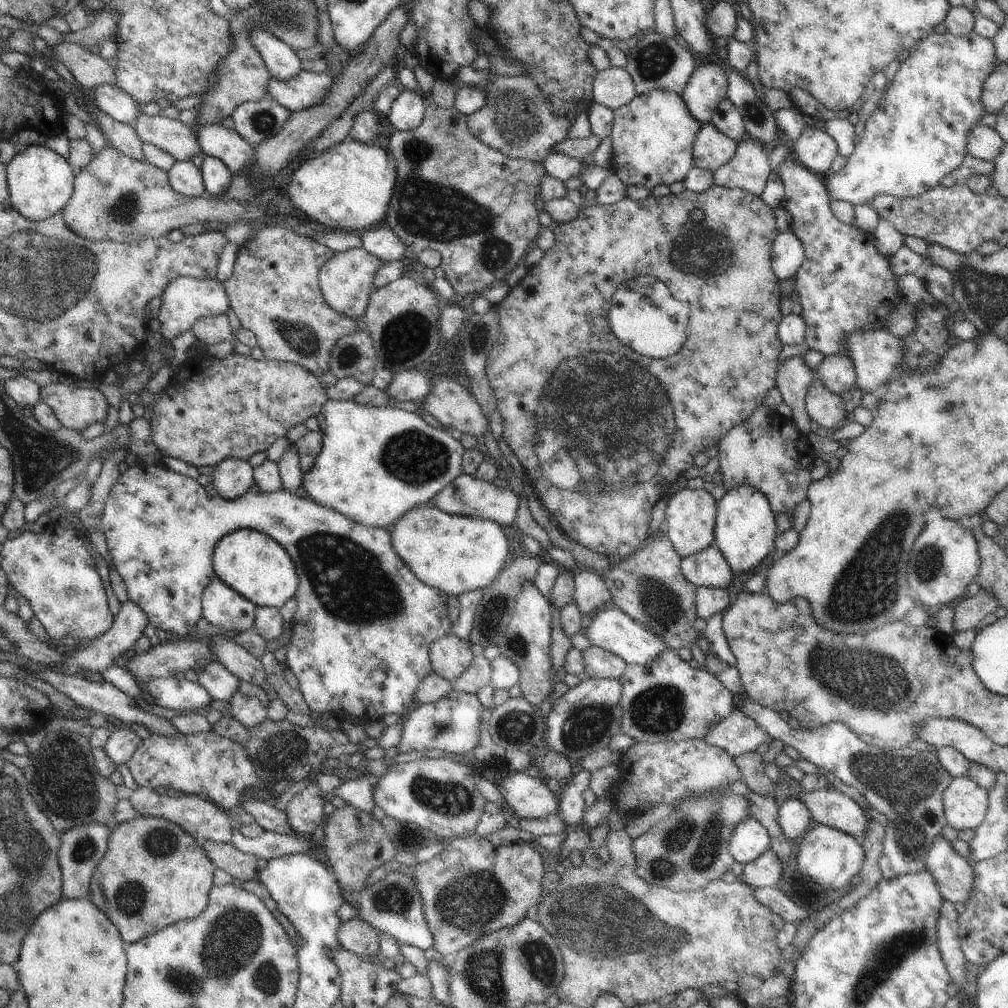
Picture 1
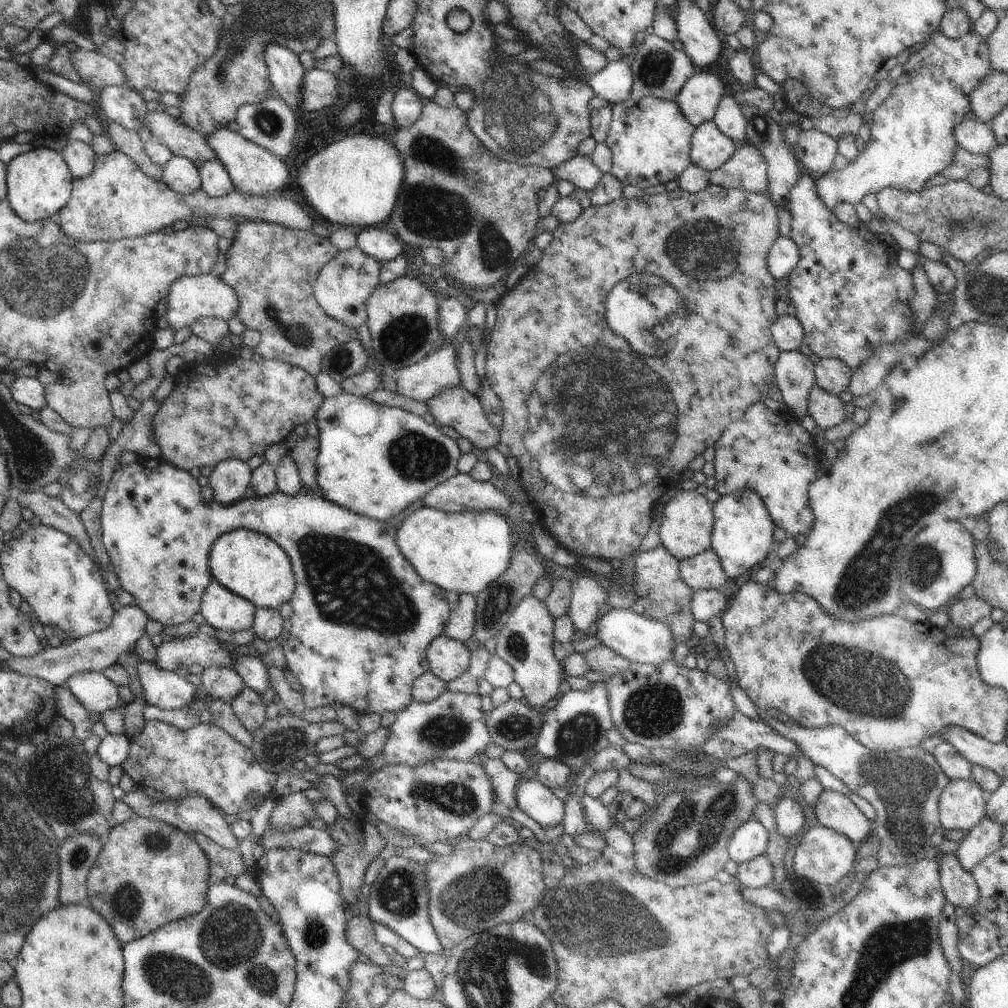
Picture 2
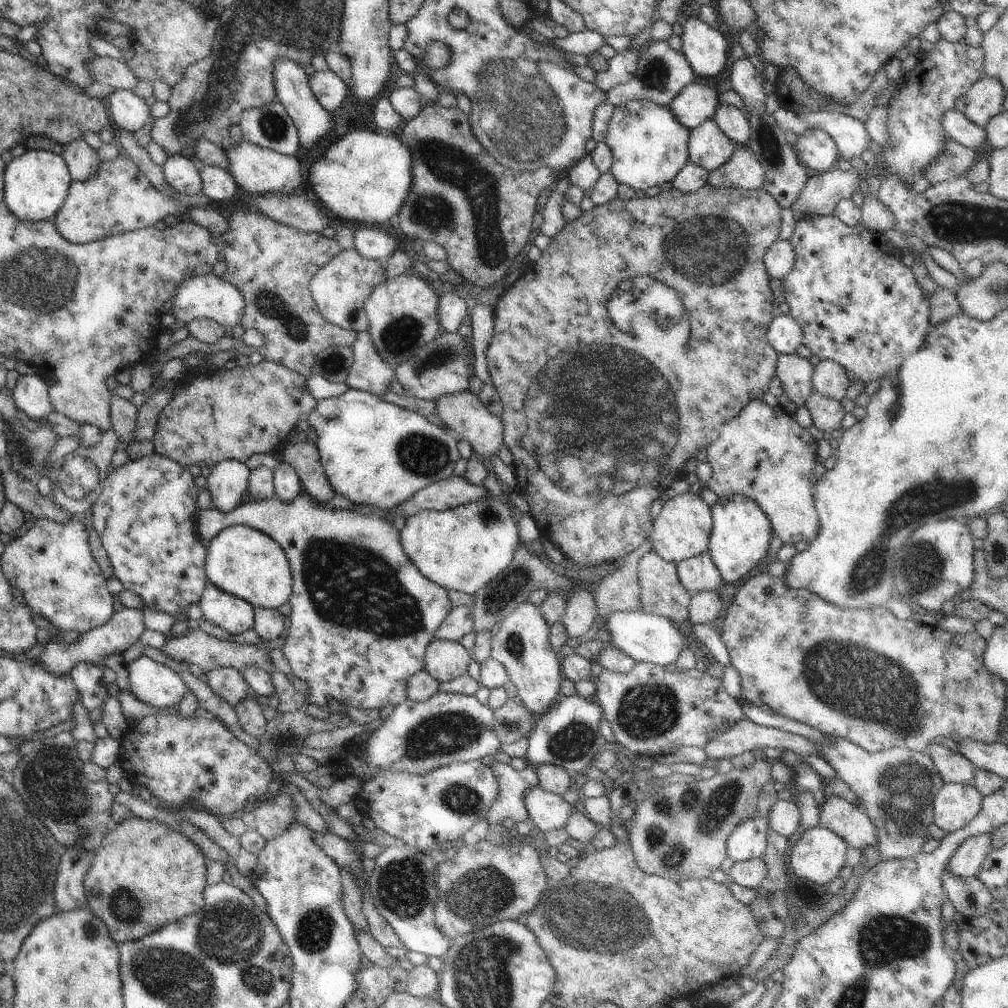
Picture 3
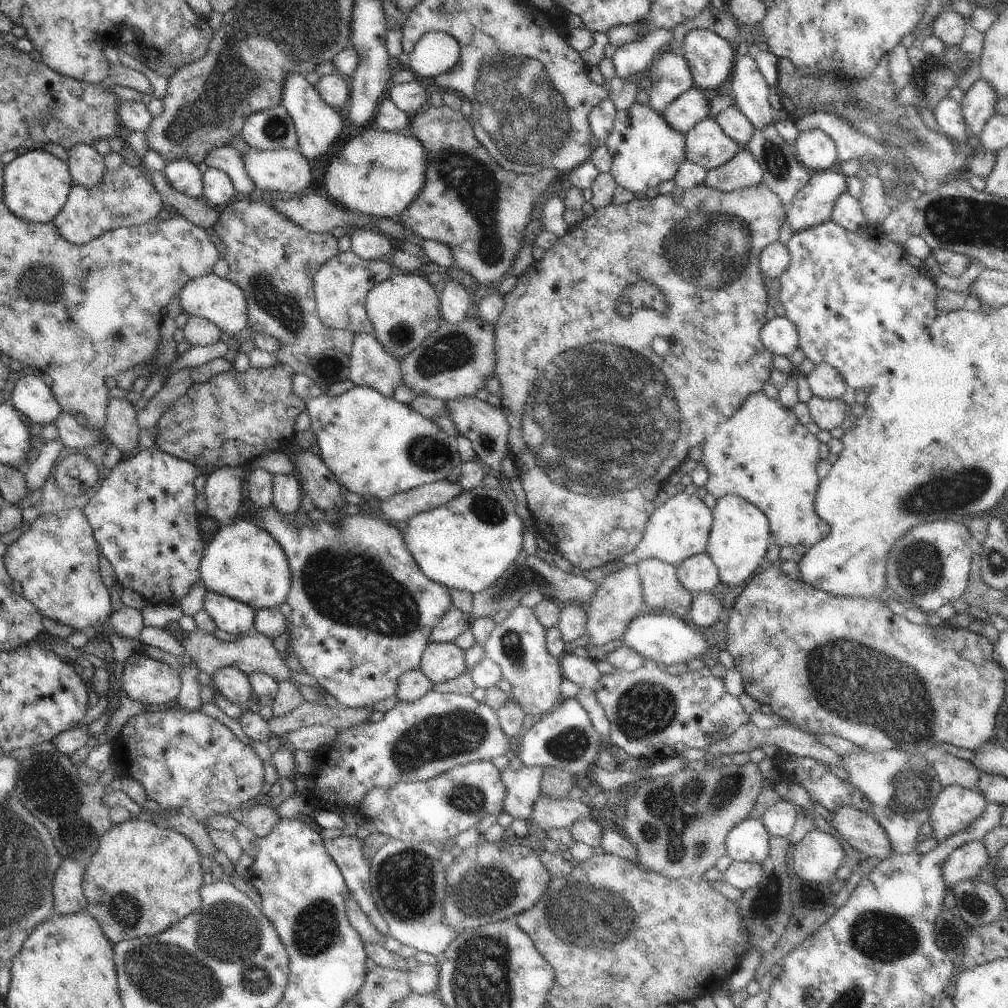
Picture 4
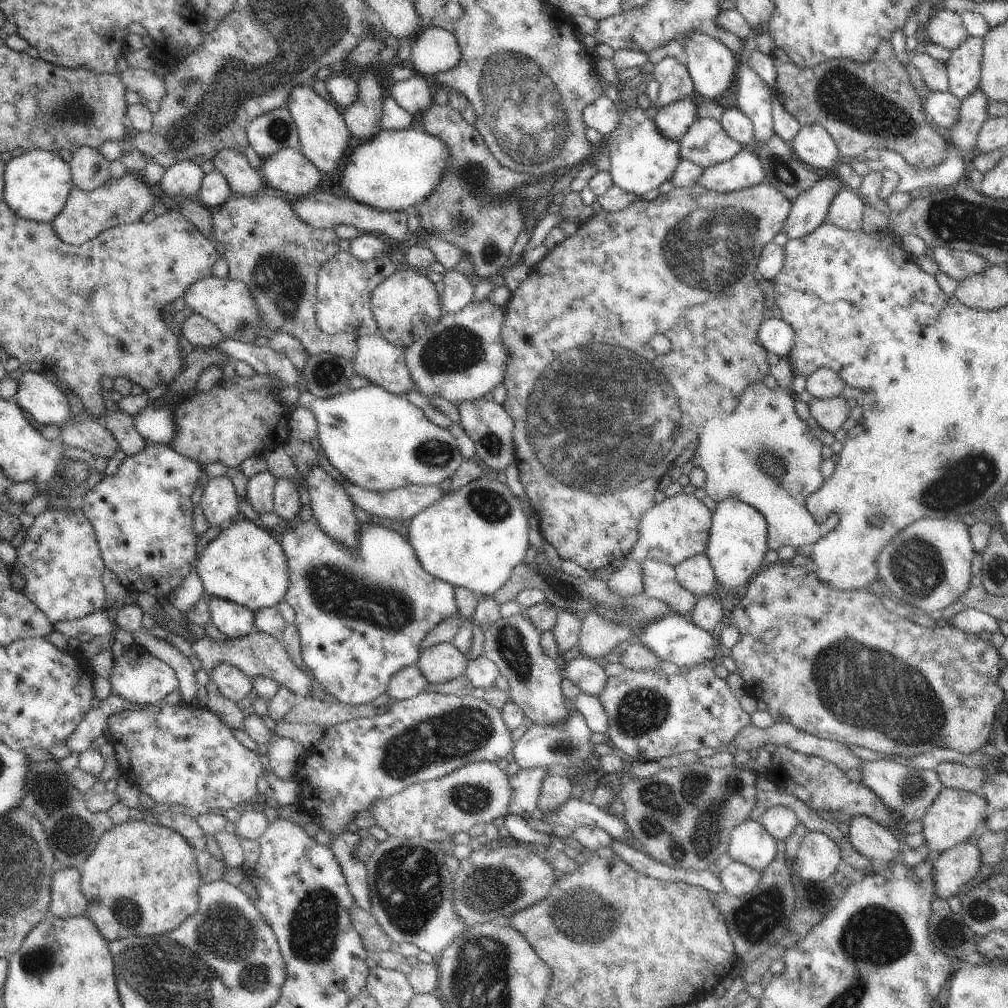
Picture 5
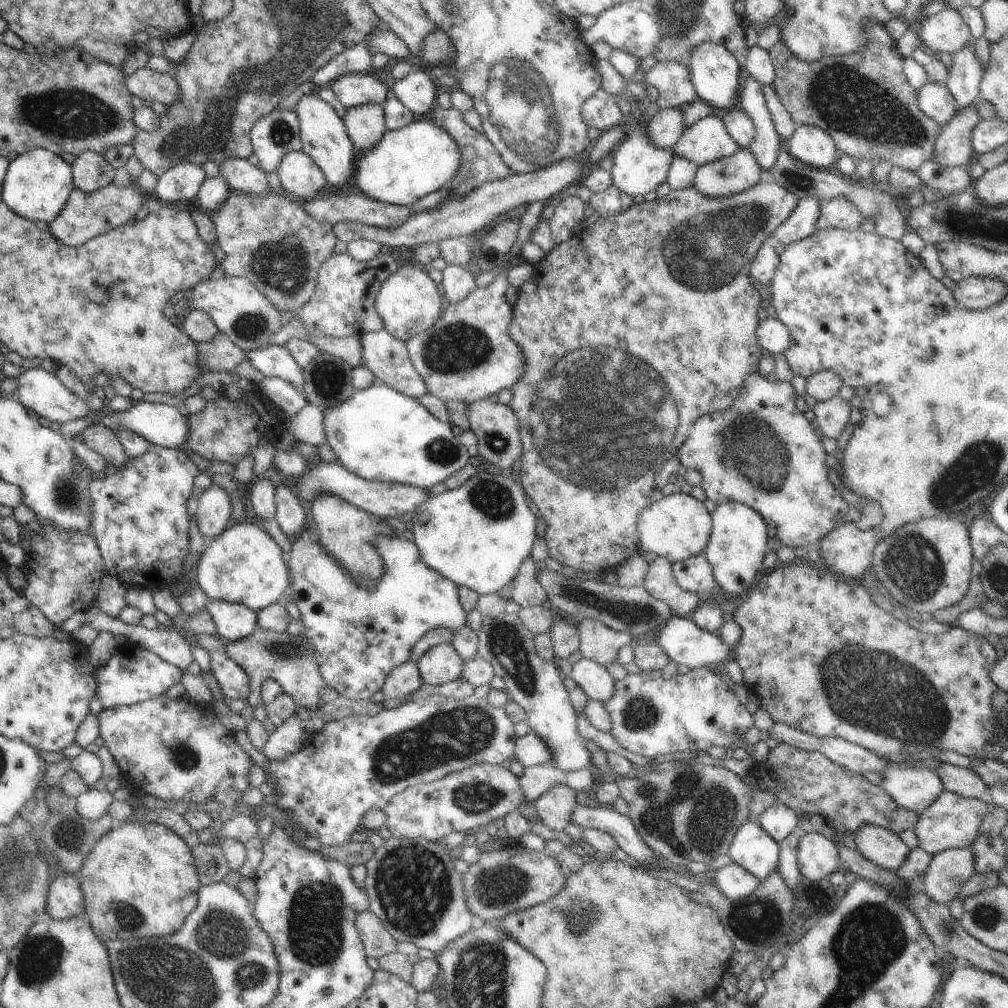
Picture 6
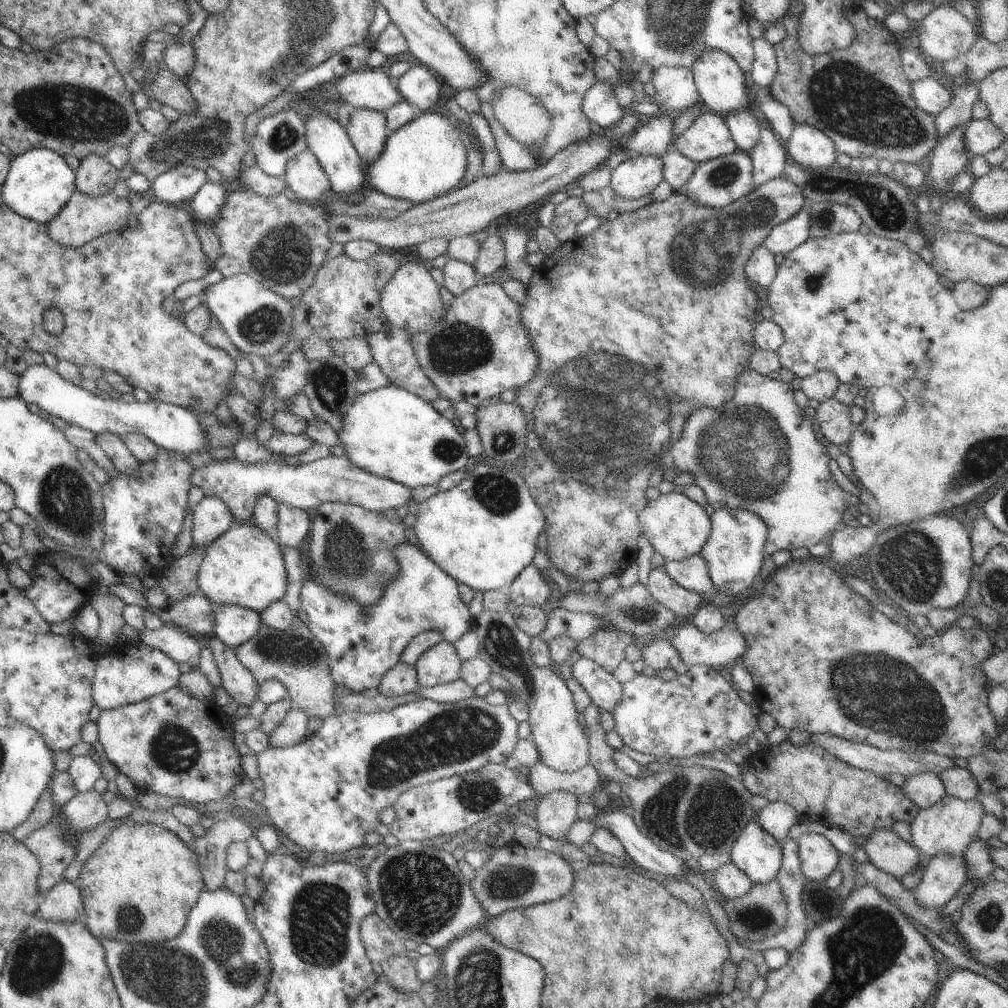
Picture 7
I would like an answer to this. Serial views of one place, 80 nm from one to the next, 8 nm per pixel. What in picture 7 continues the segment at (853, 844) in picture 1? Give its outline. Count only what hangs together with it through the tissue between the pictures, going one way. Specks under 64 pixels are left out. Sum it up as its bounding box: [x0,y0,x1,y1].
[798,832,841,880]

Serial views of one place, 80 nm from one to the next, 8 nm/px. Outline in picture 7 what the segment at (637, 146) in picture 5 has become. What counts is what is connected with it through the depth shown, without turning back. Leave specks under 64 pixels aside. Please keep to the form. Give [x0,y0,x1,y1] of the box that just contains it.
[611,155,664,200]

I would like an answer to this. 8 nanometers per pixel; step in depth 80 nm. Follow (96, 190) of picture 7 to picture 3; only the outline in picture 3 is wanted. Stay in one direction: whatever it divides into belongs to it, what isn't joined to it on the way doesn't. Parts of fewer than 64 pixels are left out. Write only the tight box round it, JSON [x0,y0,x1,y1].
[63,138,102,181]

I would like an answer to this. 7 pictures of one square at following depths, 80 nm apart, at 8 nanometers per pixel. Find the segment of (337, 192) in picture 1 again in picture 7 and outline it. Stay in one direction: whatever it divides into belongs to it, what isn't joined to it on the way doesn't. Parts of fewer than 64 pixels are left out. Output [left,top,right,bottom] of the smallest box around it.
[364,112,466,204]

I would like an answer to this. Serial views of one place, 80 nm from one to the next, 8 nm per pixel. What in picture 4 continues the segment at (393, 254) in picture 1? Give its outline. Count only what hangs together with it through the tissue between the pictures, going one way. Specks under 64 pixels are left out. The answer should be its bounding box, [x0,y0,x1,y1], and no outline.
[350,227,394,260]

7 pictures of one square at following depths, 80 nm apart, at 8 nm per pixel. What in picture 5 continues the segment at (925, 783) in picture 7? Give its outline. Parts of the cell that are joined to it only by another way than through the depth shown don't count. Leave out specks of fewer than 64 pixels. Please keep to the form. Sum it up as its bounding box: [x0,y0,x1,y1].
[861,759,943,823]

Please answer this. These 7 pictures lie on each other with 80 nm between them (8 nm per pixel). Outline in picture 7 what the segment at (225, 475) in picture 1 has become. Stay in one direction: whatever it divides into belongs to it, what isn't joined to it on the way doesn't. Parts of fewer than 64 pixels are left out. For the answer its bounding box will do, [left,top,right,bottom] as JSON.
[191,495,235,547]

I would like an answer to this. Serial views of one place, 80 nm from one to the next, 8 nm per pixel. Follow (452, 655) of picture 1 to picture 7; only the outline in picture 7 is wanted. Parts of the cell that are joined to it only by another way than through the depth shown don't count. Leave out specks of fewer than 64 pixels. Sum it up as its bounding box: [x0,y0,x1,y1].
[416,640,461,688]

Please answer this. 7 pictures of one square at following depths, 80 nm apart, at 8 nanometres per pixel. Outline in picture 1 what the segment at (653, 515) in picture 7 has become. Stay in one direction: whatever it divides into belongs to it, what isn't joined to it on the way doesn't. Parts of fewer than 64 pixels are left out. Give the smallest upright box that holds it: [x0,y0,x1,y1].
[665,487,717,557]

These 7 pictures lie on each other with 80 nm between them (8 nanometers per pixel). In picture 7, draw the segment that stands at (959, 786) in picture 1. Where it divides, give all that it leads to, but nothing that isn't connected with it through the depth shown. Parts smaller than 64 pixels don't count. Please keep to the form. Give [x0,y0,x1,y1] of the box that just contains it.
[911,793,983,858]

